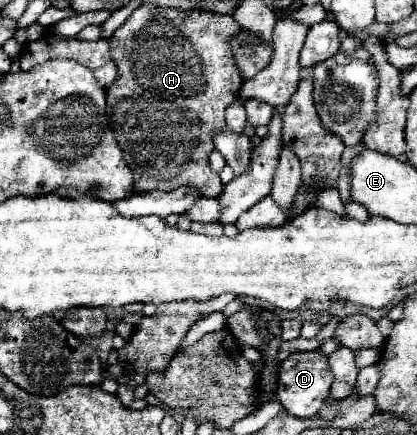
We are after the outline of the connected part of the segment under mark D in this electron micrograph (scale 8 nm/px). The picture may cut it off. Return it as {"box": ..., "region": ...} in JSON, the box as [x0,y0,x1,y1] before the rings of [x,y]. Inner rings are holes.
{"box":[277,351,333,419],"region":[[[299,351],[289,355],[279,367],[277,399],[287,409],[287,413],[303,419],[313,417],[327,403],[331,383],[333,377],[331,377],[331,367],[327,363],[327,355],[323,355],[321,351]]]}

